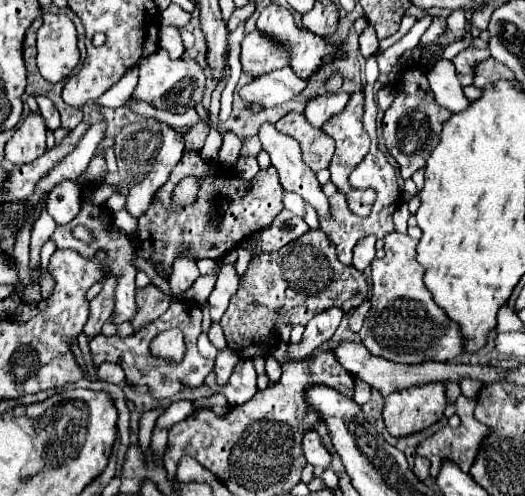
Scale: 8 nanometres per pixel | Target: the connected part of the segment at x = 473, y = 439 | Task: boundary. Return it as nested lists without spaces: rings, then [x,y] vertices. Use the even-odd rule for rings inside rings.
[[[460,395],[460,397],[456,399],[456,415],[460,417],[460,425],[458,425],[456,429],[452,429],[452,427],[440,429],[436,435],[432,435],[432,437],[426,439],[424,443],[420,443],[420,447],[416,449],[418,455],[430,459],[430,463],[432,463],[432,479],[438,477],[438,471],[440,471],[440,467],[442,467],[444,461],[454,461],[464,473],[468,473],[470,465],[474,463],[476,453],[478,453],[478,447],[480,447],[482,439],[484,439],[486,433],[488,433],[488,429],[486,429],[482,423],[478,423],[478,421],[474,419],[474,415],[472,415],[472,413],[474,413],[474,407],[476,407],[476,399],[466,399],[466,397]]]

